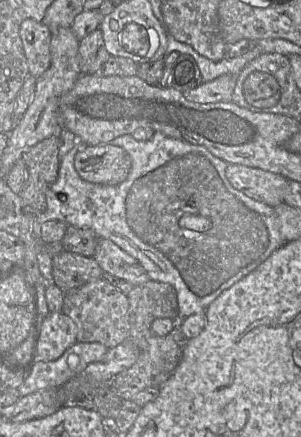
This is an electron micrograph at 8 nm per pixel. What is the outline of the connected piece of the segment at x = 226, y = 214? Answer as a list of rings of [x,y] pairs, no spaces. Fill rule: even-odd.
[[[155,132],[153,137],[148,141],[138,141],[132,136],[132,134],[126,134],[113,139],[110,143],[123,148],[132,161],[131,170],[127,179],[118,185],[92,184],[80,178],[74,168],[74,158],[77,152],[85,145],[82,145],[78,141],[60,161],[57,179],[46,192],[46,209],[33,220],[32,233],[36,239],[37,263],[41,278],[45,283],[48,284],[53,282],[52,257],[46,249],[46,244],[40,239],[40,225],[50,220],[59,220],[66,223],[68,226],[74,226],[80,229],[90,229],[95,232],[99,238],[111,240],[124,252],[135,258],[146,270],[151,280],[171,284],[177,293],[178,319],[180,321],[192,314],[199,313],[201,311],[205,312],[211,302],[213,302],[222,292],[229,289],[236,282],[254,271],[274,251],[285,243],[279,232],[279,222],[275,209],[262,202],[253,200],[234,189],[225,176],[225,170],[228,164],[224,160],[214,156],[205,147],[191,144],[179,139],[170,138],[160,132]]]

